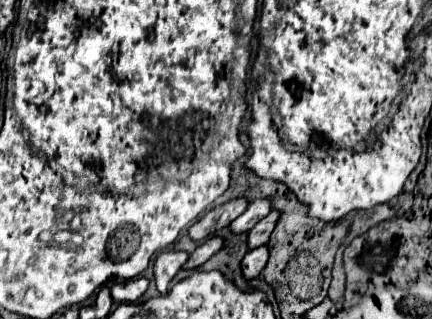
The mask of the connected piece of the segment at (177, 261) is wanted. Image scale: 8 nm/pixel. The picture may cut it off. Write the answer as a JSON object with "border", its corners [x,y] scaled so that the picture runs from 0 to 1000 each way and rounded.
{"border":[[[380,787],[361,806],[361,818],[356,818],[356,881],[361,881],[361,906],[375,925],[384,918],[389,887],[417,850],[417,837],[426,831],[431,812],[435,812],[435,793],[426,793],[426,787]]]}

